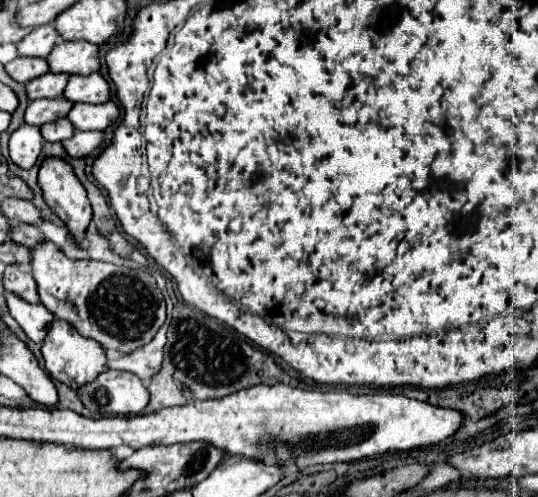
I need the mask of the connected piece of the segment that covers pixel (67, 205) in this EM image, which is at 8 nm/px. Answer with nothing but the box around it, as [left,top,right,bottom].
[38,157,92,225]

